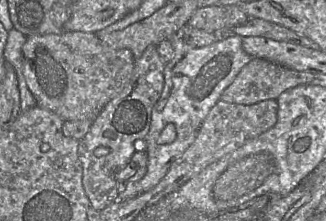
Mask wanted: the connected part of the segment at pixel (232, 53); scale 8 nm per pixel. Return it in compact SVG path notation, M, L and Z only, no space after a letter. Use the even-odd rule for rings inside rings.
M180 30L169 39L174 55L164 68L164 88L152 110L151 125L144 139L147 172L142 179L129 183L118 200L133 199L149 191L167 174L172 163L195 141L199 129L223 91L240 70L252 59L242 47L242 37L236 34L204 47L192 47L181 37ZM174 124L177 137L170 144L159 144L158 137L168 125Z

